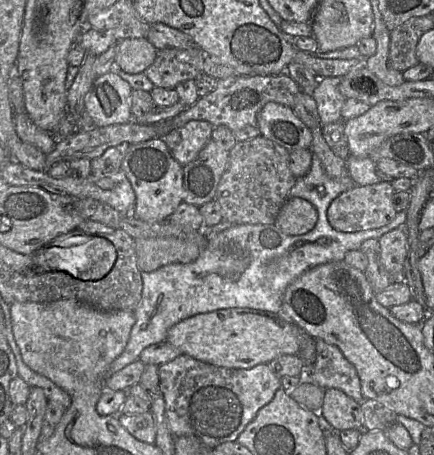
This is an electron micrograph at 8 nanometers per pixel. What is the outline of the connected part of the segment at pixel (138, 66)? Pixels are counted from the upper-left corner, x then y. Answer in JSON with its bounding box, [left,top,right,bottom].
[117,38,158,74]

